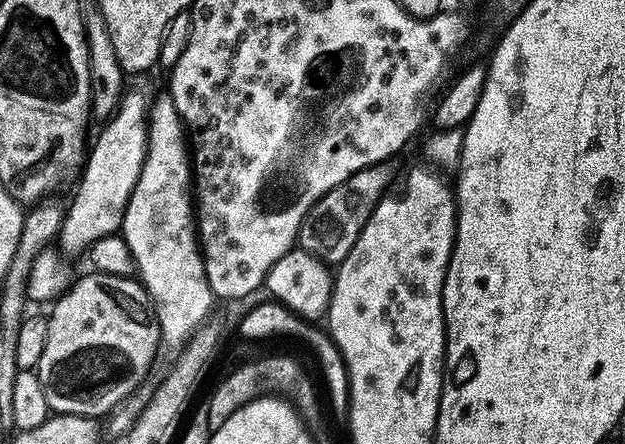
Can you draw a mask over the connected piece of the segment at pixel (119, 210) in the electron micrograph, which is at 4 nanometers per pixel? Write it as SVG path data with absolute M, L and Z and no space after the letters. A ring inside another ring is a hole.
M142 85L131 86L122 96L116 112L103 124L101 129L104 130L97 135L96 142L95 137L91 142L76 194L64 210L58 245L65 254L83 254L104 236L114 236L123 230L126 207L148 150L148 112L152 101L149 93Z

